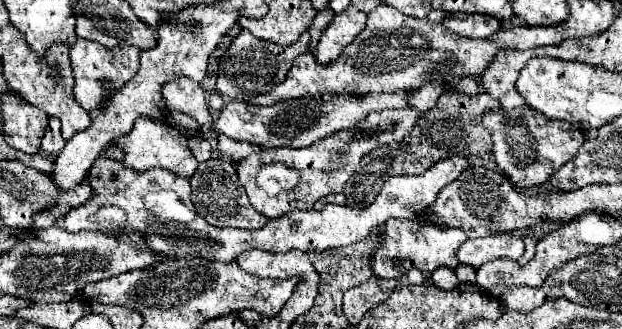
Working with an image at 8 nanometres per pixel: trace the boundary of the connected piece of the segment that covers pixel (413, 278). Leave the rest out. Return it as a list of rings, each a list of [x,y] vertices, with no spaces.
[[[410,268],[404,276],[400,276],[400,278],[396,278],[396,284],[406,284],[406,286],[410,286],[410,284],[424,284],[424,272],[420,272],[418,268]]]

